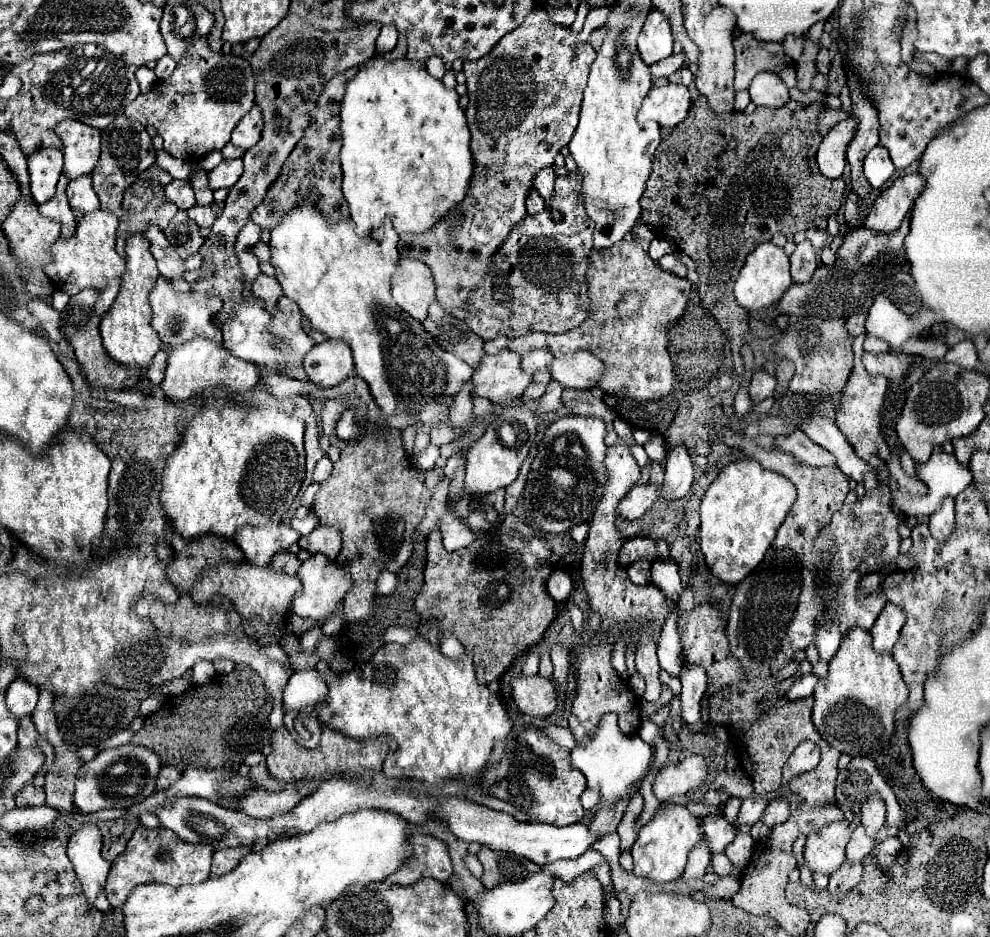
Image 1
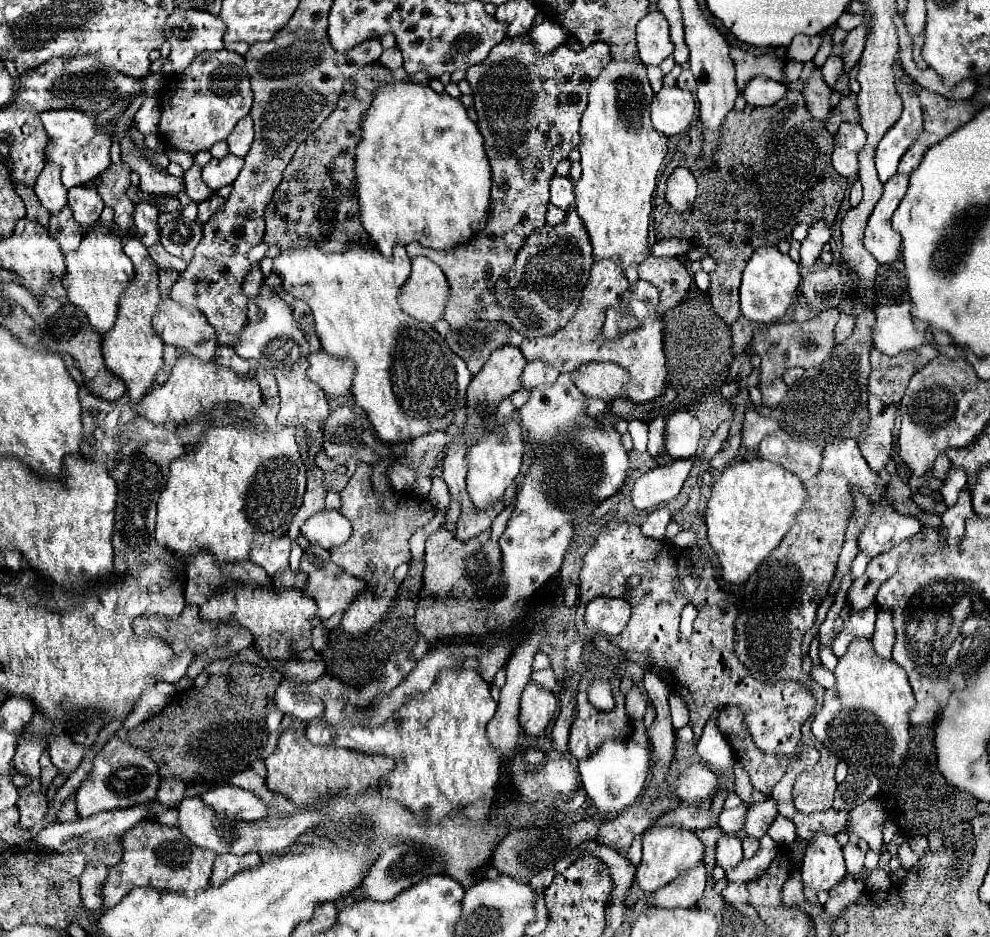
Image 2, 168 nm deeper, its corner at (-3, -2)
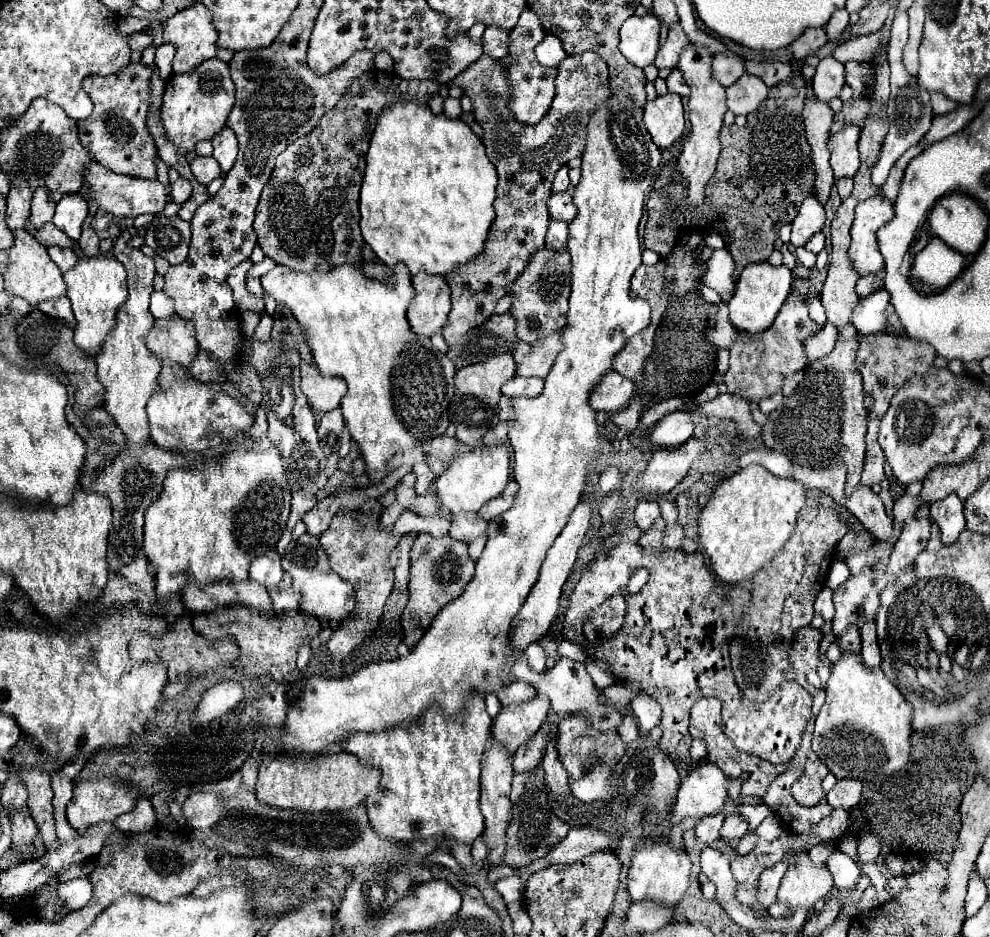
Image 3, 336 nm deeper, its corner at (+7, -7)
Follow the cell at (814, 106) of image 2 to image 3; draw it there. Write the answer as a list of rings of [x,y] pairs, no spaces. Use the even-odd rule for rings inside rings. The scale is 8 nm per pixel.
[[[813,96],[813,98],[805,100],[803,120],[805,120],[805,132],[807,132],[807,140],[811,144],[811,150],[813,150],[813,164],[815,164],[815,172],[817,172],[817,182],[815,182],[817,198],[821,204],[825,204],[829,198],[829,190],[835,182],[831,166],[829,166],[829,150],[827,150],[833,110],[825,102],[821,102]]]

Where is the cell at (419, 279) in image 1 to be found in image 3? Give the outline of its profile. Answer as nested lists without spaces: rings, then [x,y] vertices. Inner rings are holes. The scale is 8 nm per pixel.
[[[425,270],[413,276],[415,298],[407,308],[407,322],[417,336],[433,336],[441,332],[449,314],[449,286],[443,276]]]

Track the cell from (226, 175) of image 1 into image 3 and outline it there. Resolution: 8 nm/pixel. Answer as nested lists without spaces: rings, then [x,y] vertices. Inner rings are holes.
[[[195,156],[193,162],[191,162],[191,172],[195,176],[195,180],[203,186],[211,184],[215,178],[223,178],[225,172],[221,170],[221,166],[217,164],[215,158],[201,158],[201,156]]]

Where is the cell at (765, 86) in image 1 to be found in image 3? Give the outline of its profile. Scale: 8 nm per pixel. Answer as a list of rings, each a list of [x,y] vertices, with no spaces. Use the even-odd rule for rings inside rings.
[[[745,74],[727,88],[727,106],[733,114],[749,114],[767,98],[769,88],[757,76]]]

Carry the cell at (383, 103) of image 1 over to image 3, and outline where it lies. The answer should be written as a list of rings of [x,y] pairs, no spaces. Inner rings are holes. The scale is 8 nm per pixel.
[[[411,100],[397,102],[379,114],[375,130],[371,134],[369,152],[367,152],[367,168],[365,168],[363,186],[361,186],[361,208],[359,208],[361,210],[361,222],[359,222],[361,234],[363,234],[365,242],[369,244],[369,248],[377,254],[377,258],[383,264],[387,264],[389,268],[393,268],[397,262],[403,262],[411,274],[417,274],[421,268],[425,268],[429,274],[445,274],[445,272],[453,270],[455,266],[467,264],[473,256],[477,256],[481,252],[481,248],[485,244],[485,236],[493,222],[495,186],[497,186],[497,172],[493,170],[493,164],[485,156],[485,148],[483,148],[481,140],[471,132],[471,128],[463,120],[447,118],[445,114],[433,114],[427,104],[417,104]]]

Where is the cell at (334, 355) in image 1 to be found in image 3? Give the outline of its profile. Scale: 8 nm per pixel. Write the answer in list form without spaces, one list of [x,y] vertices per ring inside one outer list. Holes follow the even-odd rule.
[[[301,362],[301,390],[309,400],[309,406],[317,412],[329,412],[339,408],[347,384],[337,376],[323,376],[315,364]]]

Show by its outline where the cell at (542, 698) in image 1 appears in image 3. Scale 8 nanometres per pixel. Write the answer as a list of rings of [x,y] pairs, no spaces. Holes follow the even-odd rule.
[[[535,696],[529,702],[507,706],[493,722],[493,736],[509,748],[511,754],[537,734],[549,712],[549,698]]]

